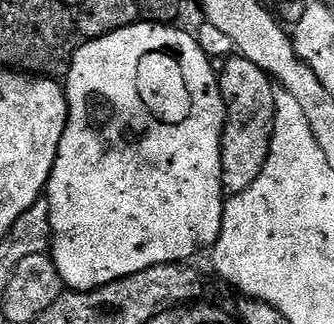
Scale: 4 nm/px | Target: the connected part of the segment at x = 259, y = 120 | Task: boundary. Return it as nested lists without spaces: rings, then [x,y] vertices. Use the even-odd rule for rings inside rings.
[[[239,56],[229,57],[219,67],[218,77],[226,115],[224,134],[220,138],[220,163],[224,169],[222,184],[225,195],[231,196],[246,192],[246,188],[258,180],[270,156],[276,115],[276,90],[266,71]]]

